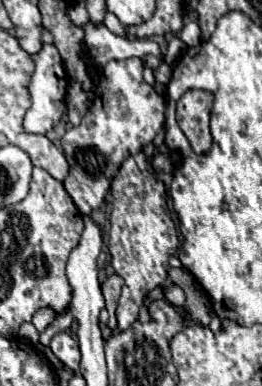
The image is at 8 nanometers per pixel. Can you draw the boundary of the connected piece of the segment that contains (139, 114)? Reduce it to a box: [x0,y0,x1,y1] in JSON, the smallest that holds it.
[63,57,165,213]

